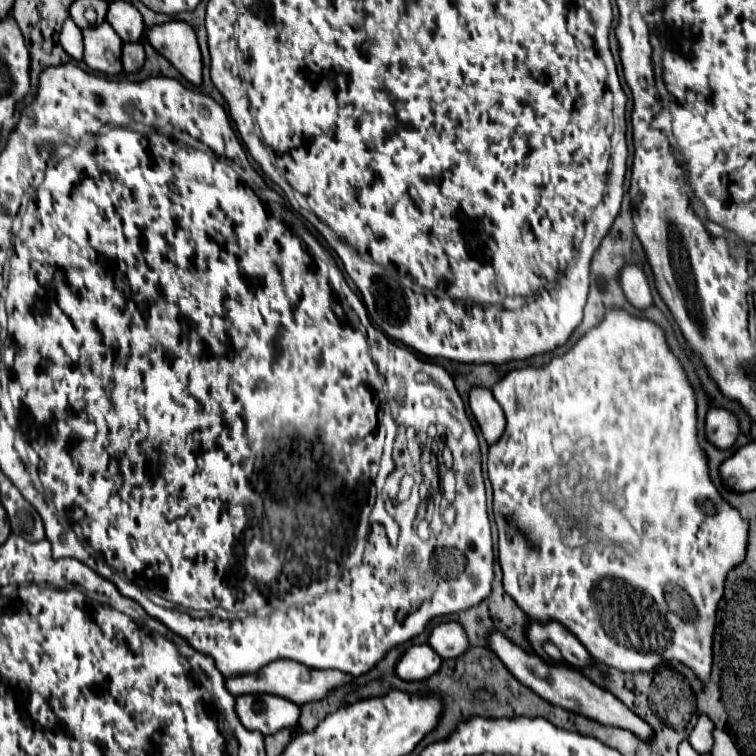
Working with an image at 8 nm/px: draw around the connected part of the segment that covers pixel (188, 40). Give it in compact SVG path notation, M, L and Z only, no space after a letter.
M168 21L148 31L152 47L164 55L192 85L202 85L202 55L194 29L186 21Z

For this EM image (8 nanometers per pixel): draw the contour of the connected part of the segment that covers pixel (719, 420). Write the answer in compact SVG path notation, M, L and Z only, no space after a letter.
M710 409L706 415L706 435L718 449L730 449L738 439L740 421L728 409Z

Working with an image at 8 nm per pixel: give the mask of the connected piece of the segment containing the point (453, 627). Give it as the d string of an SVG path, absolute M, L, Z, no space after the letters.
M456 621L436 625L430 633L428 643L442 659L456 659L462 655L462 651L466 651L466 647L470 647L466 629Z

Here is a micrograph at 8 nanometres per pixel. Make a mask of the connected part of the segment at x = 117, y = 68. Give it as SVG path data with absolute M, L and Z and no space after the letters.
M104 21L98 27L88 27L82 33L86 65L106 75L122 73L122 41L110 23Z

